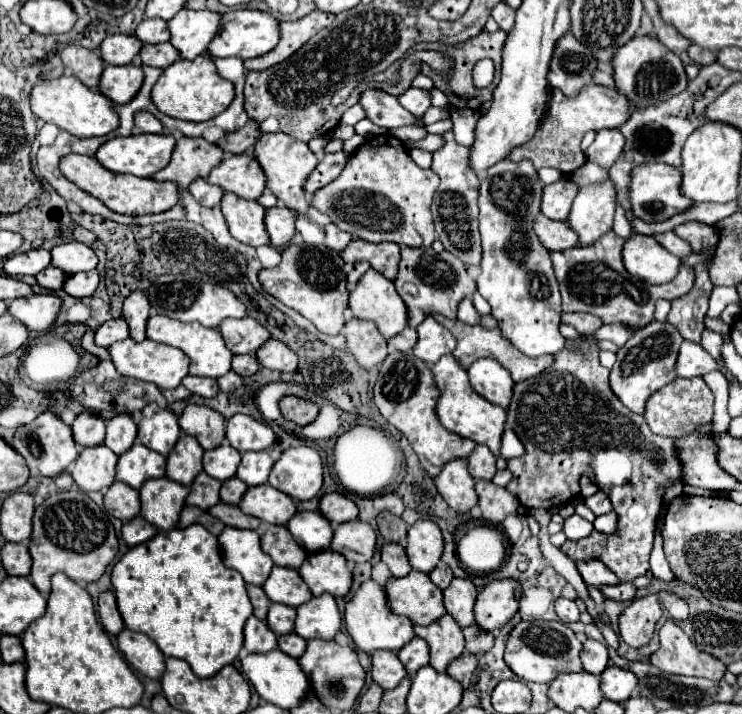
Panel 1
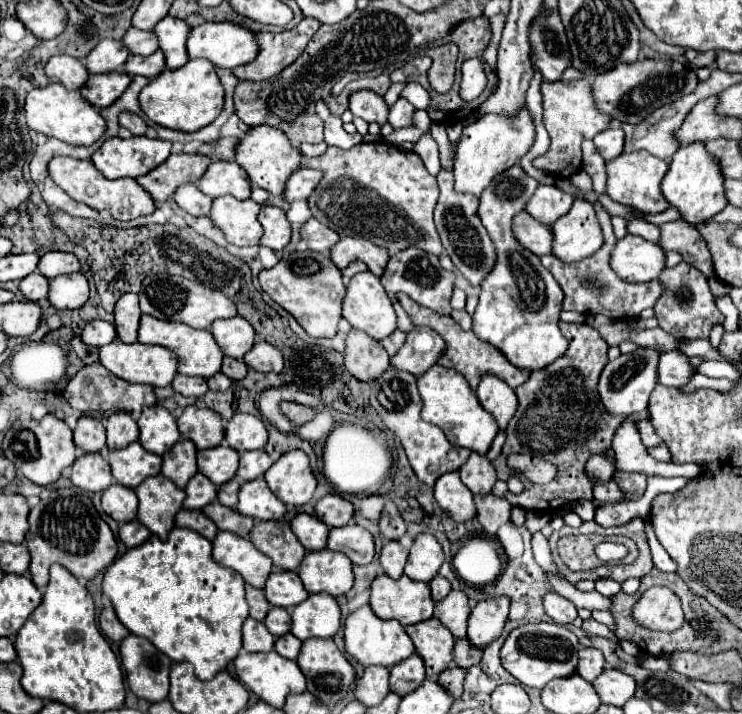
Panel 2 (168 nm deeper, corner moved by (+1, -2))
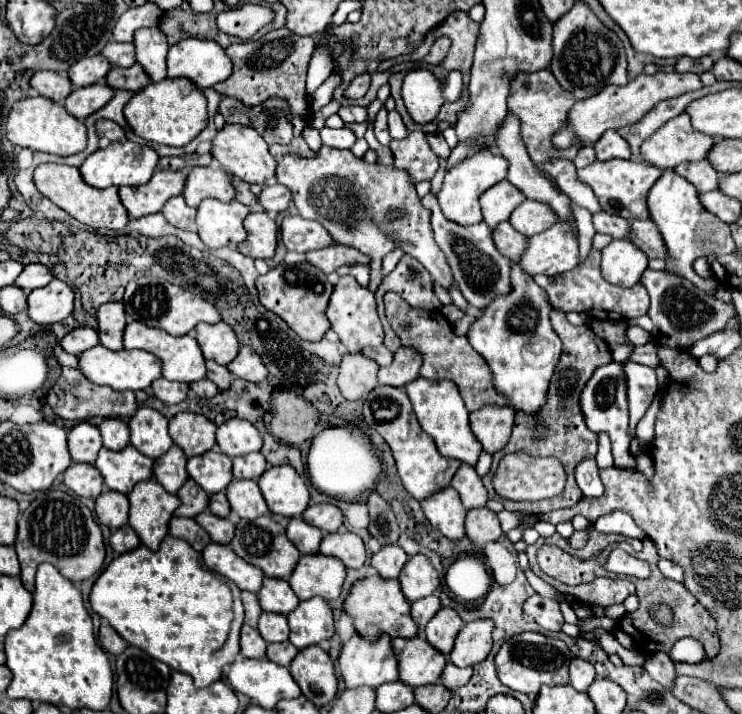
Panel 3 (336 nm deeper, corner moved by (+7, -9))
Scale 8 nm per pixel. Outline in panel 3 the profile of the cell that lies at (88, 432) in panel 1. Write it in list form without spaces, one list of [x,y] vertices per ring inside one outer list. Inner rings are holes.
[[[77,423],[69,433],[69,453],[73,461],[93,463],[101,449],[99,429],[91,423]]]

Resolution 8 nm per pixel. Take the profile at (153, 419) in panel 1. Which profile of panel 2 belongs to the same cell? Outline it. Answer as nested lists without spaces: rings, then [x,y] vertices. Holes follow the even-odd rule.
[[[161,404],[143,408],[137,424],[141,432],[139,442],[143,448],[147,448],[147,452],[161,456],[167,450],[171,450],[171,446],[179,440],[175,416]]]

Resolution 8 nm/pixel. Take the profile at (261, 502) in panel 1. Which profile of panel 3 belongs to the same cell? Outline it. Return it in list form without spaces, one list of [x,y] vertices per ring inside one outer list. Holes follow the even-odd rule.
[[[231,481],[227,487],[227,499],[231,503],[231,509],[245,521],[255,521],[257,517],[269,513],[255,481]]]

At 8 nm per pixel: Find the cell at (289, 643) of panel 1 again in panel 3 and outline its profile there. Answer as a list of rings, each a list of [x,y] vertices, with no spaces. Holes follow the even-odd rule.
[[[283,641],[283,643],[269,643],[267,645],[267,659],[277,663],[277,665],[289,665],[293,661],[293,657],[297,655],[297,647],[291,645],[289,641]]]

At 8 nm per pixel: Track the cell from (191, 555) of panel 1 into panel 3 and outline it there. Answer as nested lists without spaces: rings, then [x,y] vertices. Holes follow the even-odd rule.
[[[167,535],[161,549],[155,553],[145,545],[139,545],[137,549],[113,559],[97,577],[89,603],[91,609],[107,619],[129,645],[137,645],[151,657],[167,663],[171,669],[191,675],[197,687],[207,687],[221,679],[223,667],[239,653],[239,629],[243,625],[243,605],[239,593],[241,591],[223,575],[209,571],[207,565],[203,565],[201,553],[187,541]]]

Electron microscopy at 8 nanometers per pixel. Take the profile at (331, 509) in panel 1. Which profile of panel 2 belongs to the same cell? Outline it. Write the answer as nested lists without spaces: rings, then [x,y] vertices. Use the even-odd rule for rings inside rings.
[[[327,494],[315,504],[315,514],[321,522],[325,522],[329,528],[333,526],[347,526],[353,522],[353,504],[337,494]]]

